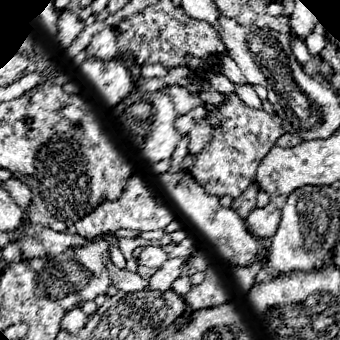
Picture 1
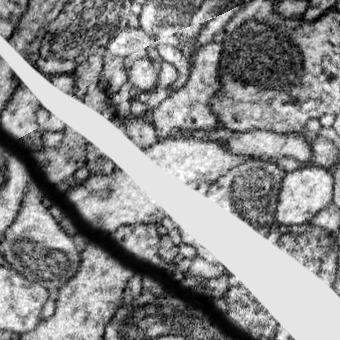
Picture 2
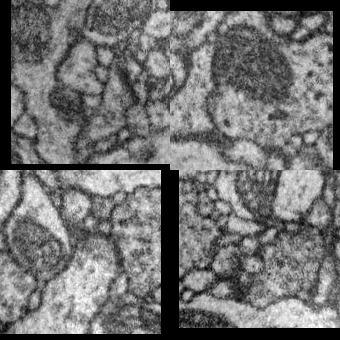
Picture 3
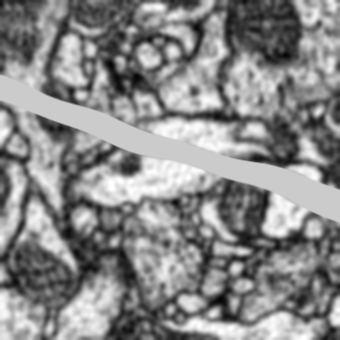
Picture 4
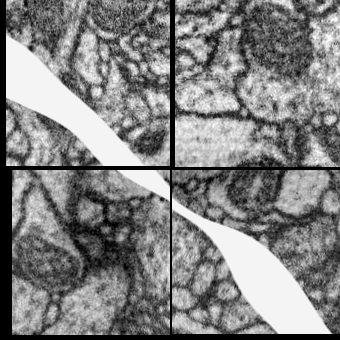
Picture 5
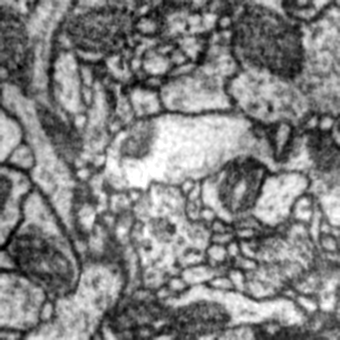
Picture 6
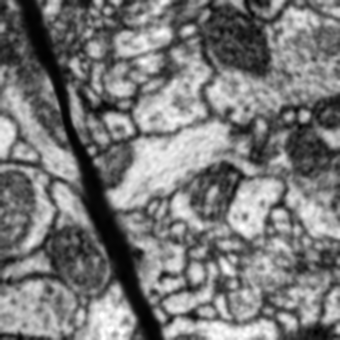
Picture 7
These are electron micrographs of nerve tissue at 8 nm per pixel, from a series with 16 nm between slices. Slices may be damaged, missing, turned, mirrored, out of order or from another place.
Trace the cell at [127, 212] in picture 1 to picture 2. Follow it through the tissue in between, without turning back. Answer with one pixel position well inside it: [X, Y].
[188, 111]

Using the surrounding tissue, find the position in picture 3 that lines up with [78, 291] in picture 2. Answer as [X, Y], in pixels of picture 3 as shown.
[65, 284]

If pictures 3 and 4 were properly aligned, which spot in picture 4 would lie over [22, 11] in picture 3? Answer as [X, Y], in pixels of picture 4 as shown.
[7, 5]

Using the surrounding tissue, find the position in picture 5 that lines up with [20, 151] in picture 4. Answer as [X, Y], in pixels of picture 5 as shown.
[21, 147]

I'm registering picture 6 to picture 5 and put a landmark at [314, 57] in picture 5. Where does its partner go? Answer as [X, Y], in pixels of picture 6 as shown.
[307, 61]

